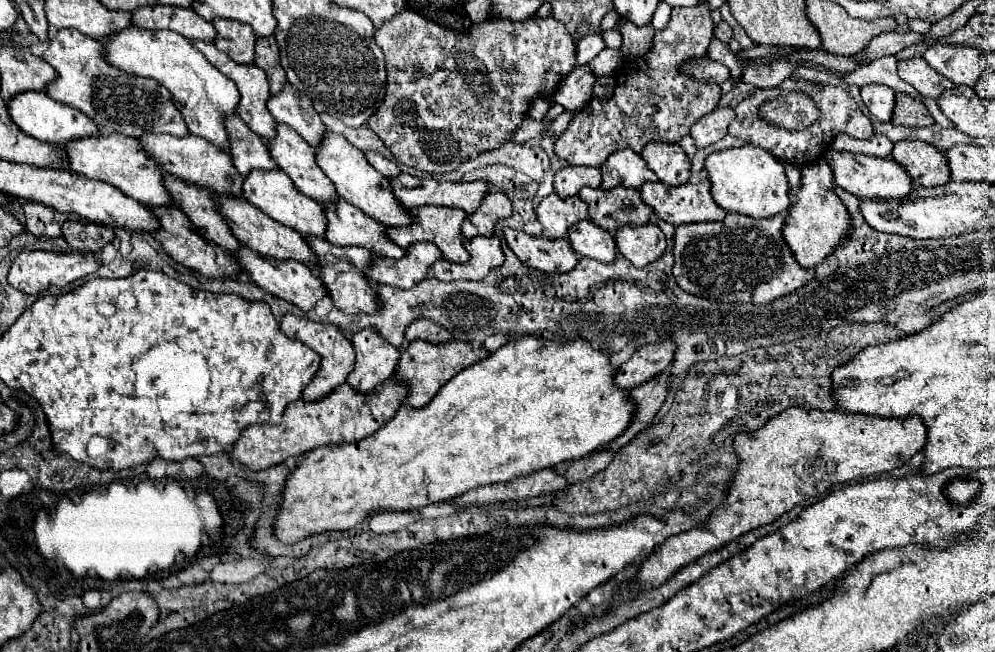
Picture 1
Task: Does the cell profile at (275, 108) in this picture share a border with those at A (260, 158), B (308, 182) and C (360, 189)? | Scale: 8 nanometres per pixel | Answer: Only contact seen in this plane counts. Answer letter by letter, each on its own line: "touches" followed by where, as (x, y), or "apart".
A: apart
B: touches (298, 134)
C: touches (321, 140)

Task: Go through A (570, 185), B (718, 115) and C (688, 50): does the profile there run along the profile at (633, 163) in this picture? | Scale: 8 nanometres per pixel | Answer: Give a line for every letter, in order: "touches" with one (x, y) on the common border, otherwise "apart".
A: touches (601, 177)
B: apart
C: touches (619, 150)

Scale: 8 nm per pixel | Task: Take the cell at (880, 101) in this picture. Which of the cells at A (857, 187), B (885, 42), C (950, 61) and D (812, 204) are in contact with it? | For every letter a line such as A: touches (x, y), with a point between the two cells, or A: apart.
A: apart
B: apart
C: apart
D: apart

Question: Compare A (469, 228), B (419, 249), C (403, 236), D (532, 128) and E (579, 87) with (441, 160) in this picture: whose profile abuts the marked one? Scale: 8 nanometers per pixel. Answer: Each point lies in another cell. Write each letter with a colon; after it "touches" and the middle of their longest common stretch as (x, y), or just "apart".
A: apart
B: apart
C: apart
D: touches (520, 127)
E: touches (562, 81)

